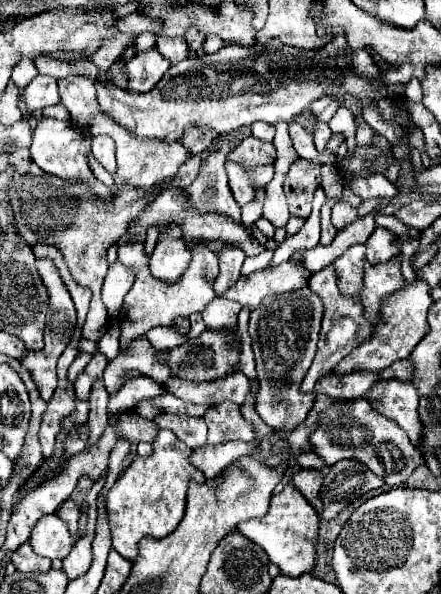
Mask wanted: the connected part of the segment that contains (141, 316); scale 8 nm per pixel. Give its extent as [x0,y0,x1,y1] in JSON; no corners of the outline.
[117,241,219,351]

